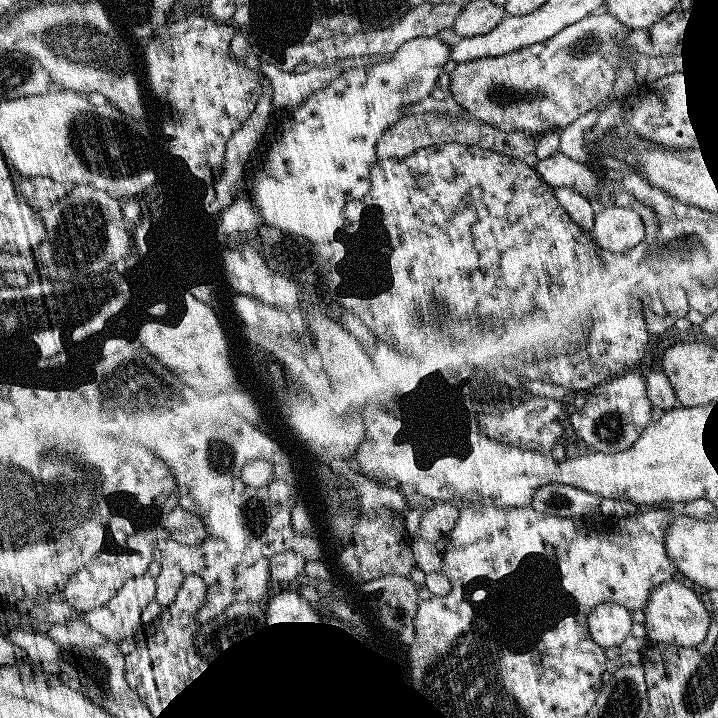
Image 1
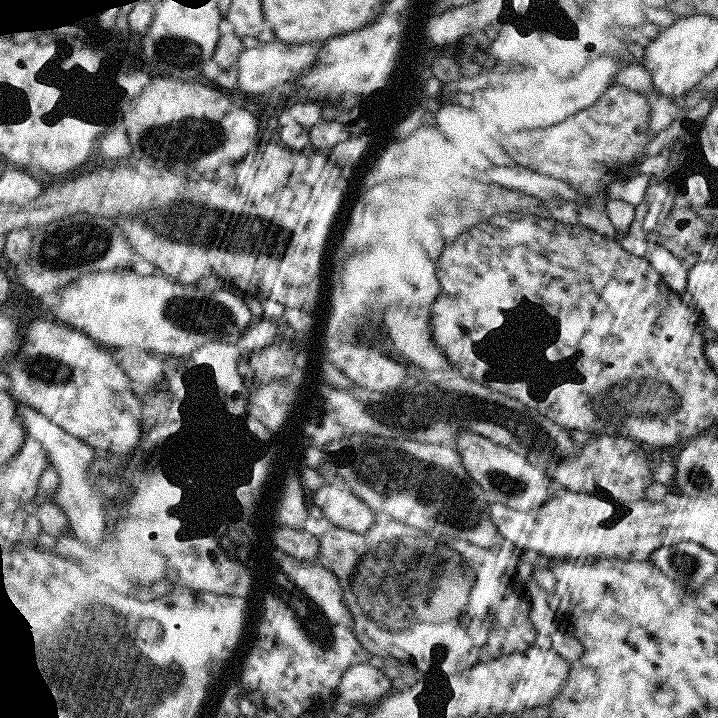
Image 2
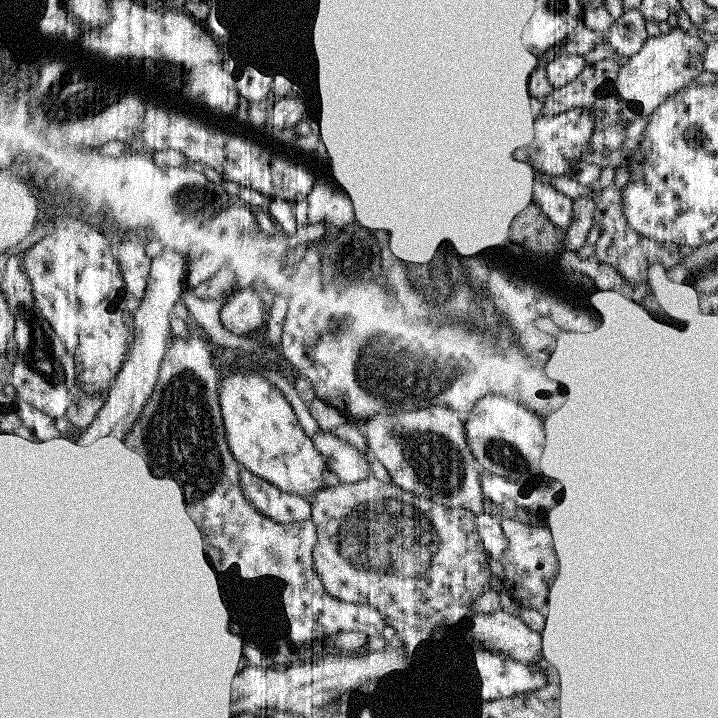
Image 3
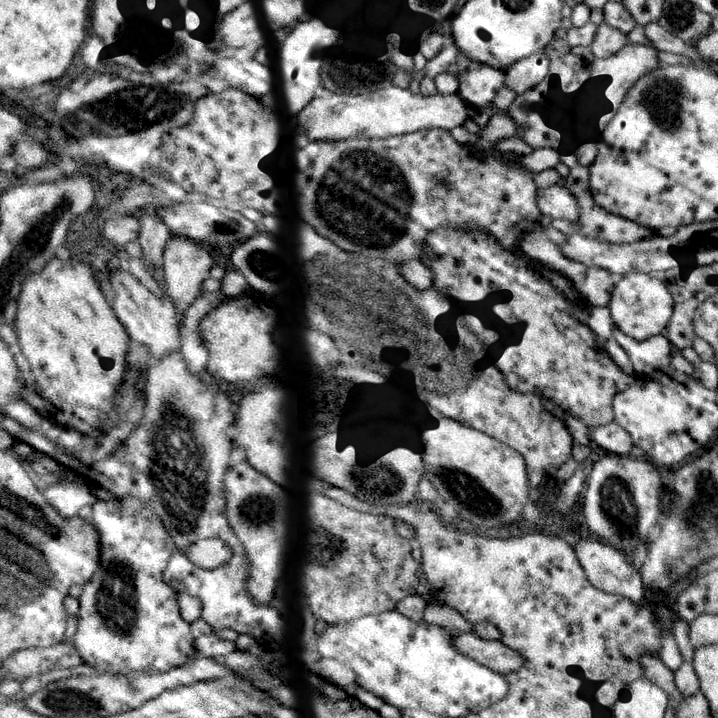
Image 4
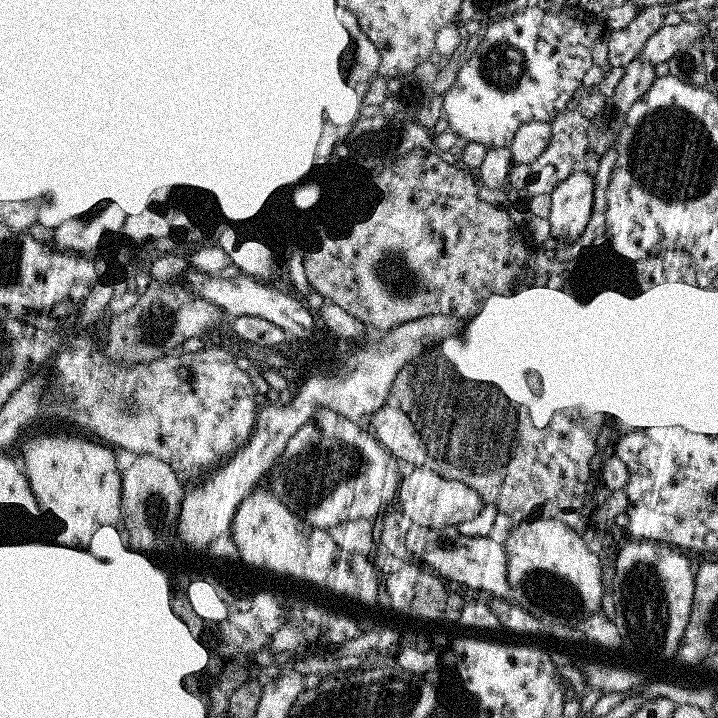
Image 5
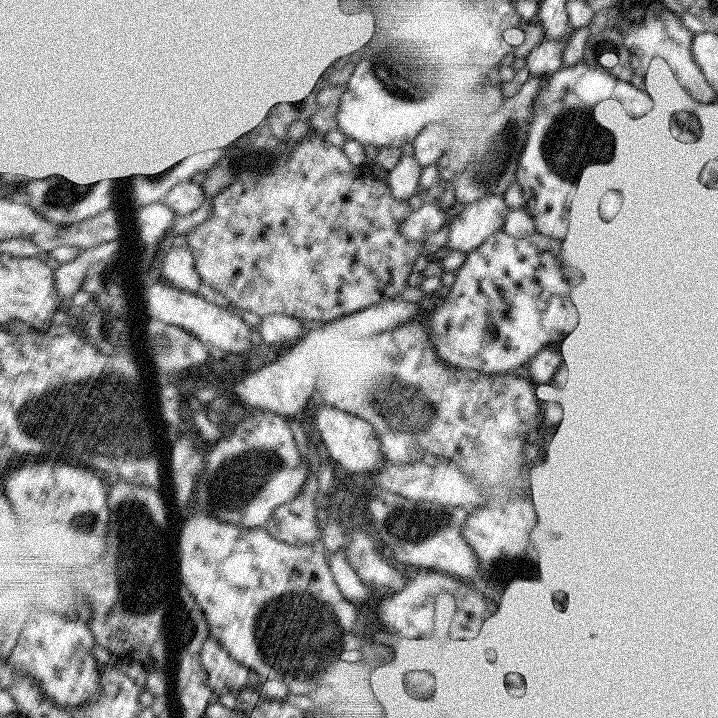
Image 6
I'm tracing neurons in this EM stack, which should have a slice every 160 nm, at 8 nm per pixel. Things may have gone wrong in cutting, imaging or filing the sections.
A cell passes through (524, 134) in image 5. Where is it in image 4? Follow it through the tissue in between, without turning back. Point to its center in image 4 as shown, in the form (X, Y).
(533, 70)

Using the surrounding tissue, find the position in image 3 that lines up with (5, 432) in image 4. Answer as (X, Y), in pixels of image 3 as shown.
(23, 430)

